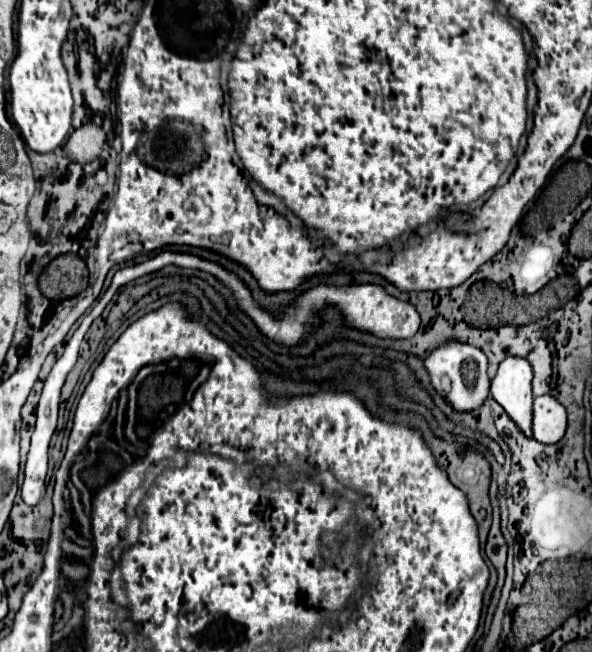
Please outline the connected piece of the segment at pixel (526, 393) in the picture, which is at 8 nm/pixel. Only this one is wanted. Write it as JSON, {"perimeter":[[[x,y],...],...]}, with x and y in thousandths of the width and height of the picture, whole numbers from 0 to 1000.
{"perimeter":[[[858,546],[831,583],[831,610],[855,629],[875,660],[899,672],[899,564],[892,552]]]}

